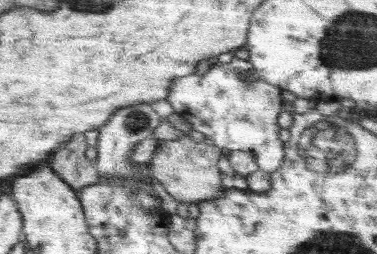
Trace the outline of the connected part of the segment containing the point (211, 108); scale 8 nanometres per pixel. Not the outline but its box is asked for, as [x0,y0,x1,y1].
[166,53,285,175]

